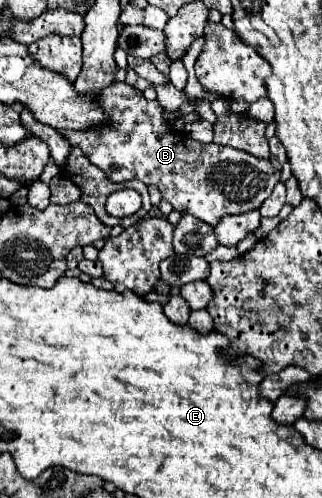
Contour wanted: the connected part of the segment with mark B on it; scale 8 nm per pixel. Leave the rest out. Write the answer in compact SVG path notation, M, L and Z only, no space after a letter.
M126 81L108 85L98 95L98 103L106 115L104 123L86 131L66 129L60 135L78 147L114 183L138 179L148 187L156 185L162 199L178 213L194 215L210 227L216 227L224 215L258 209L280 181L280 171L266 159L226 145L200 143L184 131L172 131L170 121L164 119L160 101L148 101L140 89Z

